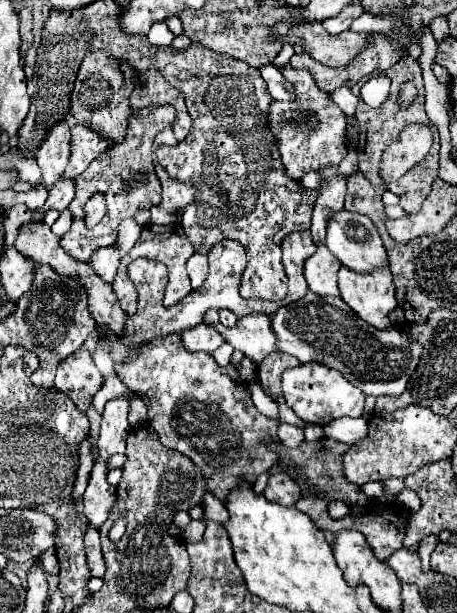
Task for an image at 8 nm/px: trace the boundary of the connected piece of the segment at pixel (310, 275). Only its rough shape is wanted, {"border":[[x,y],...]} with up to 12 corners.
{"border":[[319,246],[305,262],[309,290],[339,296],[337,272],[341,262]]}

